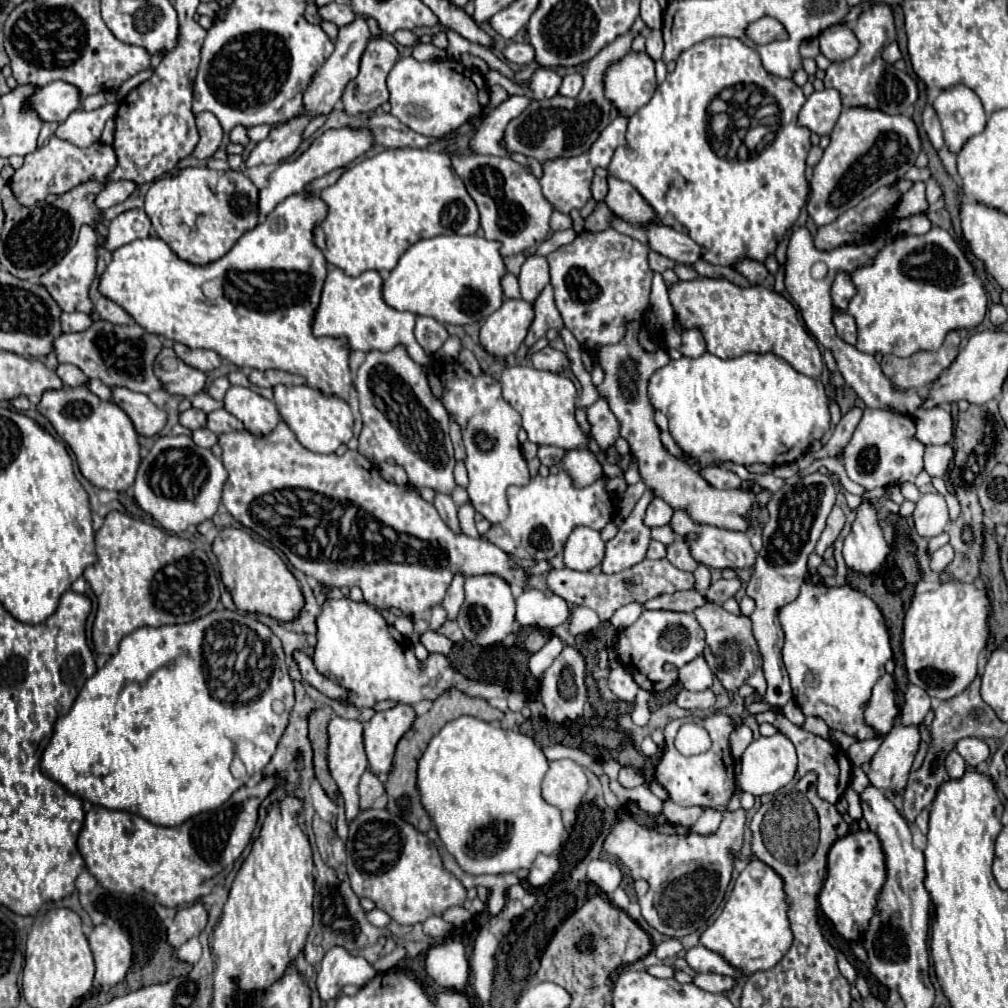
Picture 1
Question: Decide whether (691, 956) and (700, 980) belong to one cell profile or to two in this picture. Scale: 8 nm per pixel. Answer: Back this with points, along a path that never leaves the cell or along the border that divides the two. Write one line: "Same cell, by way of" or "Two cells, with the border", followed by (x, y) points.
Two cells, with the border (695, 973), (723, 974), (724, 976), (732, 976), (732, 978), (739, 980)

